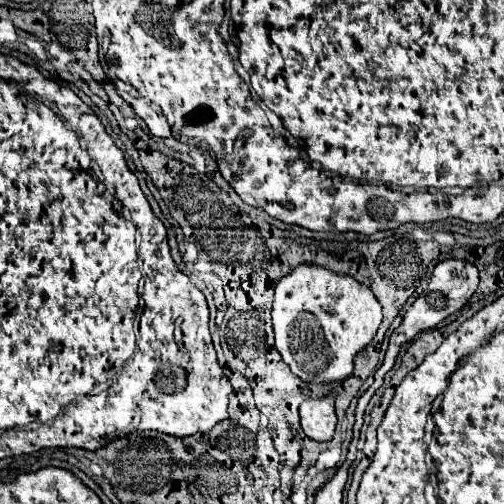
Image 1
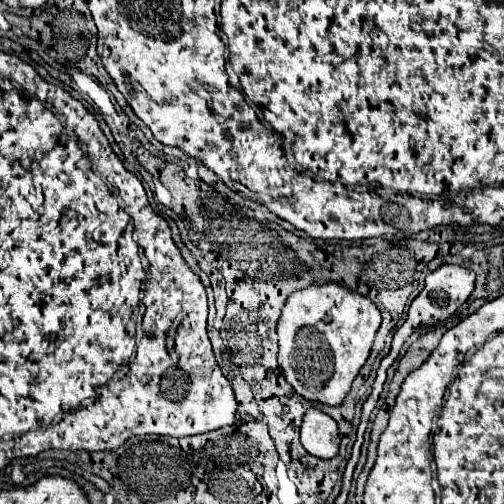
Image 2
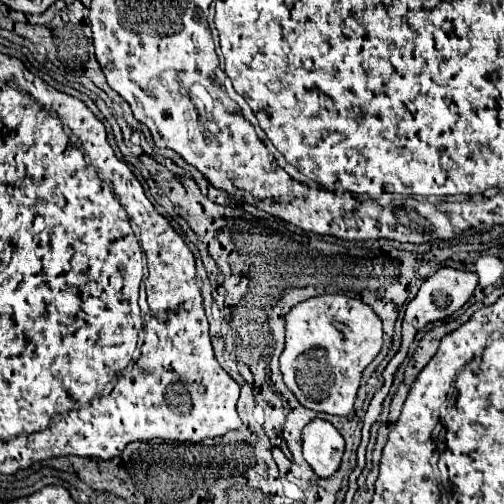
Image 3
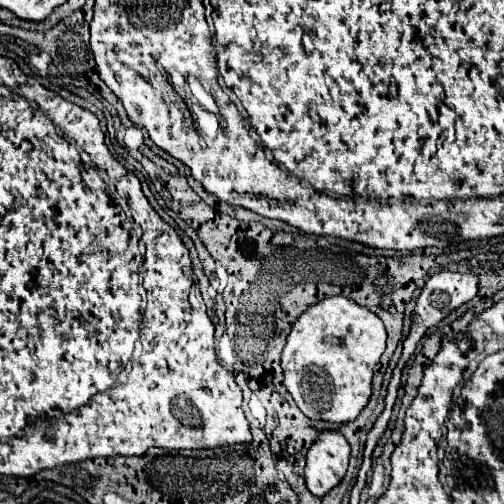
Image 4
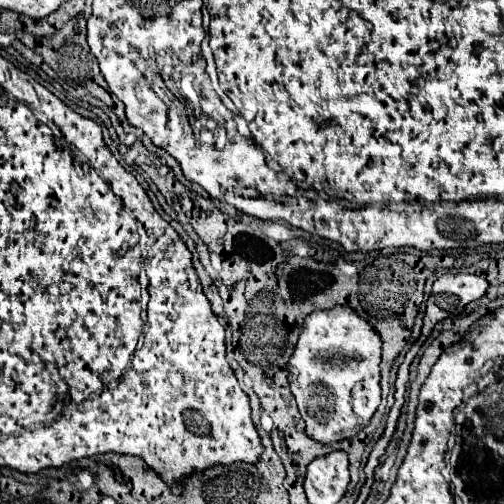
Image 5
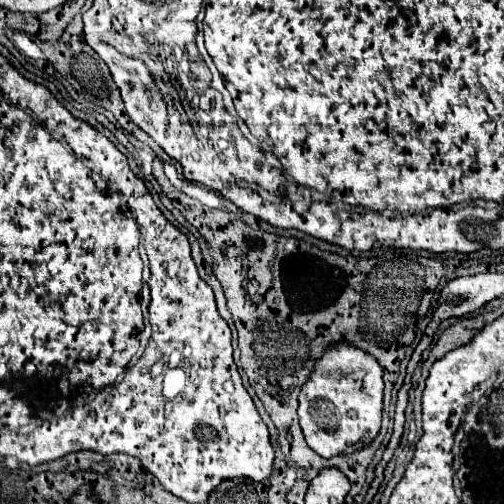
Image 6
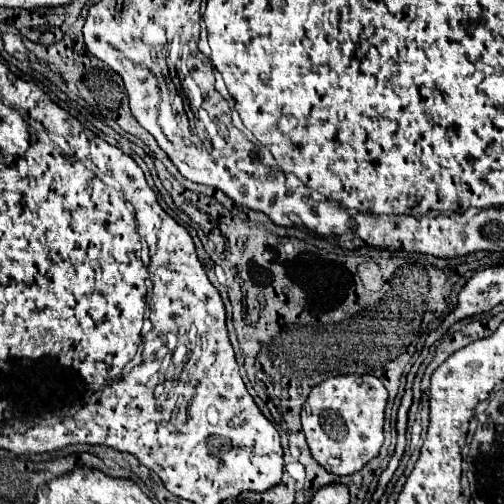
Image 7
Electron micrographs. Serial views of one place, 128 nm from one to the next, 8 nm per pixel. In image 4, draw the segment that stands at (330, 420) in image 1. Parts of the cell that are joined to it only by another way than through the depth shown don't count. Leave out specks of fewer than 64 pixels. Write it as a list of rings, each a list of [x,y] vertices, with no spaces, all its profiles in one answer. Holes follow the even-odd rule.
[[[322,430],[306,452],[306,486],[312,494],[324,496],[346,474],[350,456],[348,440],[334,430]]]

